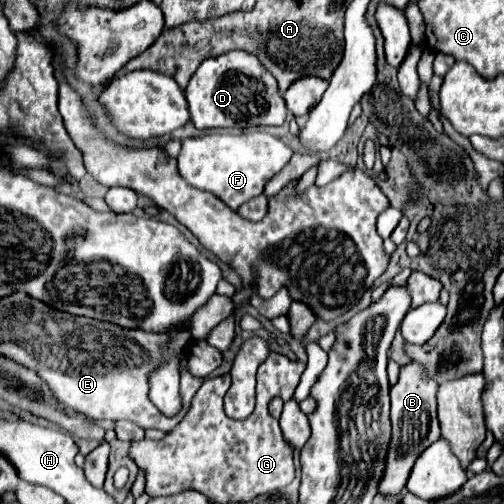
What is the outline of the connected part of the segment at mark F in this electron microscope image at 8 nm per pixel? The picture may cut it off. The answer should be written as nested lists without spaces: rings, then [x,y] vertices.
[[[256,131],[246,135],[204,135],[182,139],[182,151],[178,155],[178,173],[186,181],[194,181],[198,189],[212,191],[231,209],[260,195],[264,183],[274,177],[292,157],[292,149],[280,139]]]

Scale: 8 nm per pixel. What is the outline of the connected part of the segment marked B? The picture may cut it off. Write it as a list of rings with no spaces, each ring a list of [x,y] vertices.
[[[408,363],[400,369],[398,383],[390,389],[390,419],[392,419],[392,439],[386,453],[384,475],[378,483],[378,493],[384,497],[398,497],[406,487],[408,475],[416,459],[426,451],[436,439],[440,439],[440,427],[436,419],[436,383],[424,375],[424,369],[418,363]]]

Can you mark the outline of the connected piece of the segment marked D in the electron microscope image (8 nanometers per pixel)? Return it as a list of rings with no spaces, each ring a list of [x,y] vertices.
[[[230,51],[202,61],[186,87],[186,101],[196,129],[212,127],[256,127],[256,125],[282,125],[288,109],[278,91],[272,73],[250,53]]]

